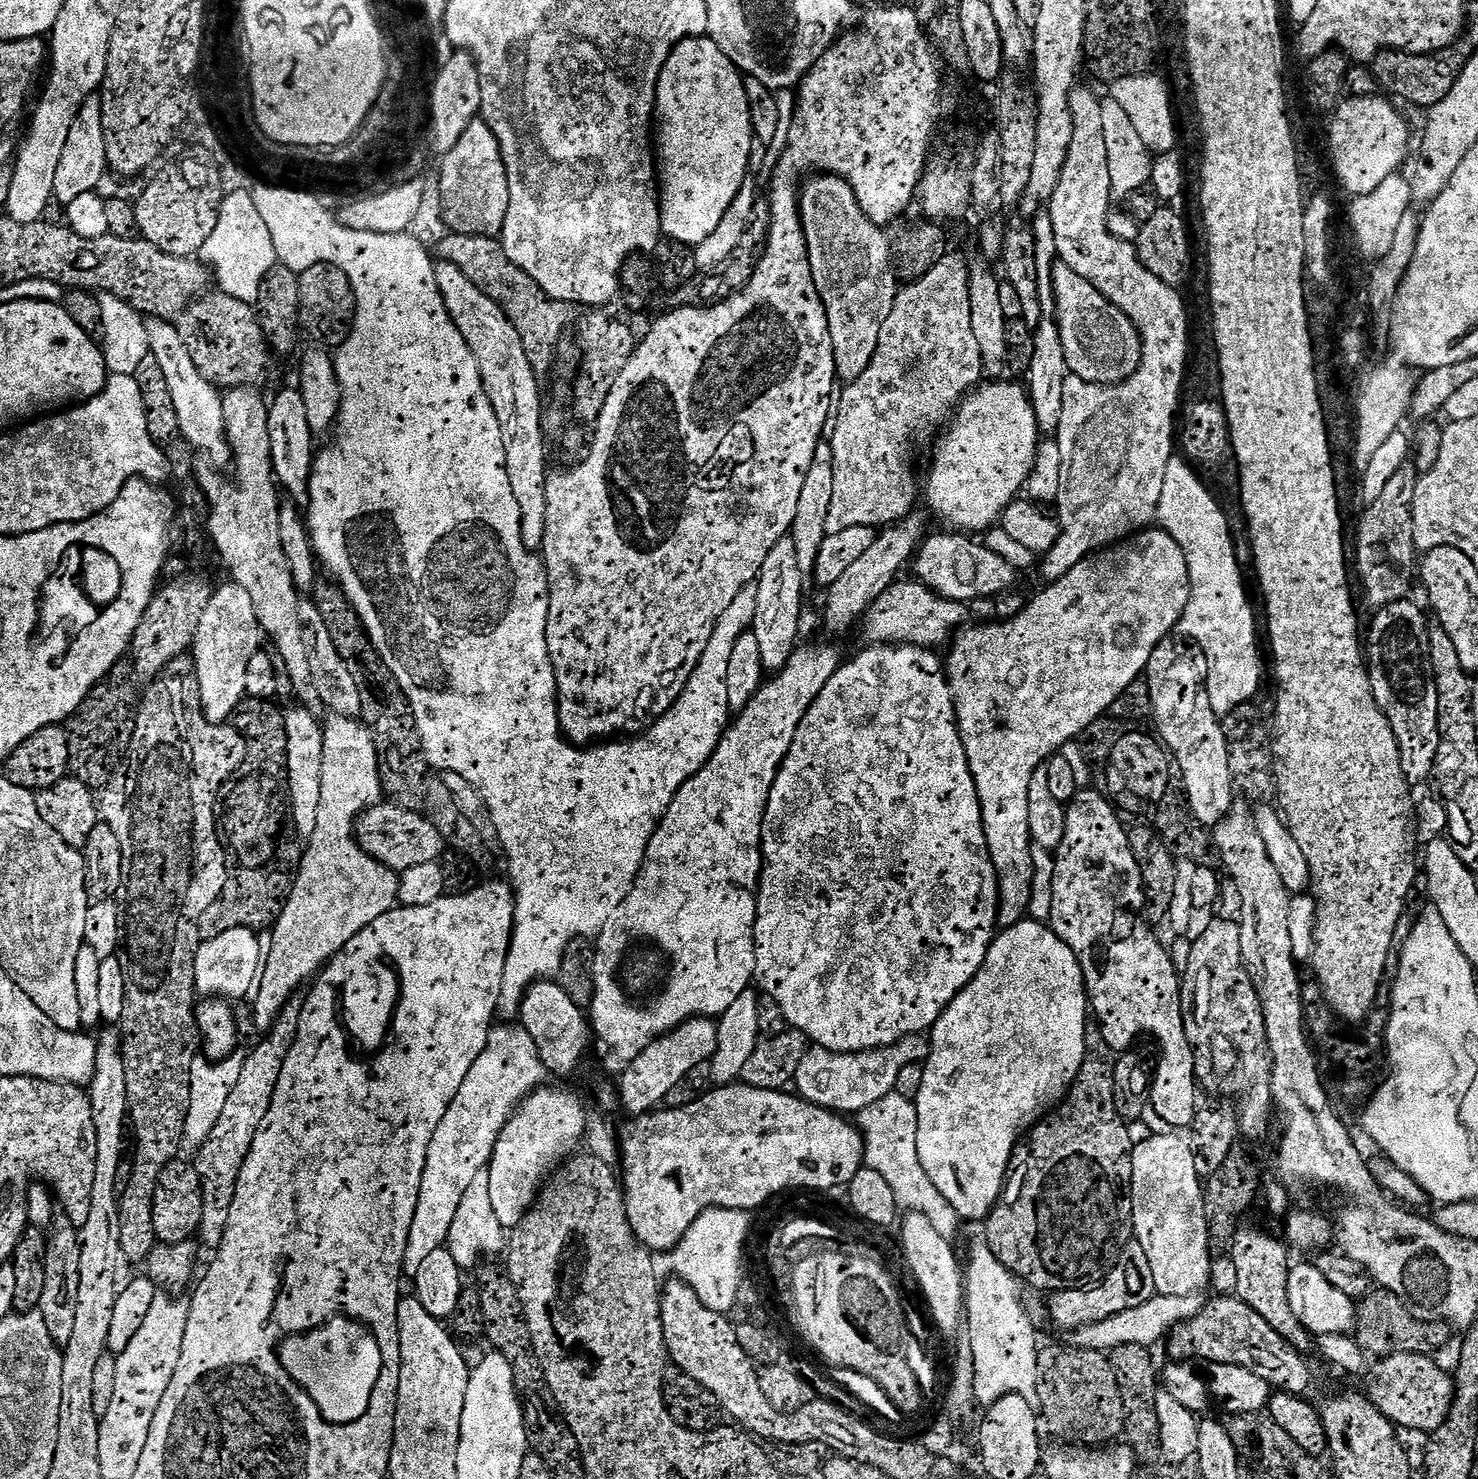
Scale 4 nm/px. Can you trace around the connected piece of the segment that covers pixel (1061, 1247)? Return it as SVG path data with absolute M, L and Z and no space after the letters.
M1089 1023L1086 1030L1086 1054L1082 1066L1076 1075L1076 1081L1068 1089L1067 1096L1045 1115L1040 1123L1035 1124L1030 1131L1021 1139L1016 1146L1016 1151L1012 1153L1012 1161L1008 1163L1008 1178L1004 1182L1004 1188L1000 1191L998 1202L992 1207L992 1213L988 1215L986 1227L988 1227L988 1237L986 1243L989 1250L1008 1267L1009 1273L1014 1277L1021 1276L1032 1287L1041 1288L1044 1294L1054 1292L1065 1292L1071 1288L1090 1288L1100 1283L1101 1279L1108 1275L1111 1268L1116 1267L1118 1258L1124 1253L1124 1248L1134 1238L1132 1231L1132 1215L1134 1206L1132 1205L1132 1150L1133 1145L1127 1134L1128 1125L1118 1114L1118 1109L1114 1104L1114 1078L1117 1057L1114 1050L1102 1038L1100 1025Z

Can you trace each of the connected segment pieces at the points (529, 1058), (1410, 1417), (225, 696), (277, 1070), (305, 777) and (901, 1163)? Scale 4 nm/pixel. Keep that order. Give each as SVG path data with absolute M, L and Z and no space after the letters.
M500 1022L493 1026L485 1049L482 1054L478 1054L474 1066L470 1066L470 1074L466 1074L462 1086L458 1086L458 1094L454 1094L442 1122L438 1122L434 1138L430 1138L430 1150L426 1150L426 1170L422 1170L422 1190L418 1190L418 1210L414 1210L414 1226L410 1226L410 1238L406 1242L405 1269L417 1272L429 1254L447 1245L450 1226L454 1226L458 1206L462 1206L462 1194L466 1194L470 1182L474 1182L474 1178L478 1178L478 1174L487 1169L498 1134L516 1107L524 1101L524 1097L545 1083L544 1076L546 1069L538 1054L538 1046L534 1046L534 1038L530 1038L530 1034L526 1034L519 1023Z
M1395 1352L1379 1361L1380 1381L1370 1391L1370 1399L1387 1420L1397 1429L1413 1428L1416 1432L1431 1434L1448 1420L1452 1397L1456 1394L1453 1377L1435 1364L1431 1355L1422 1352Z
M225 582L221 588L219 585L213 591L210 602L206 606L206 614L202 614L202 622L198 622L196 637L190 649L192 665L196 668L198 678L200 705L205 718L210 722L222 724L233 719L238 702L245 697L246 666L249 665L251 656L261 651L260 640L262 641L262 629L256 617L254 602L250 602L250 594L246 594L242 586L231 582Z
M264 1040L252 1053L244 1056L242 1074L226 1100L218 1124L204 1144L199 1145L200 1157L194 1160L194 1167L203 1184L203 1235L219 1238L224 1234L240 1171L250 1154L250 1146L254 1146L254 1134L258 1134L258 1126L262 1126L262 1118L266 1118L266 1110L270 1110L274 1086L278 1086L278 1074L282 1074L288 1050L287 1043L275 1044L272 1040Z
M303 706L295 707L284 712L286 754L288 755L288 794L293 825L301 837L307 838L314 830L314 822L318 818L318 798L322 794L324 730L315 713Z
M893 1091L857 1113L856 1120L864 1140L865 1167L877 1170L886 1179L890 1190L894 1191L897 1207L906 1212L928 1215L941 1235L951 1237L952 1232L960 1226L960 1219L957 1212L942 1198L918 1158L918 1114L915 1103L909 1097Z

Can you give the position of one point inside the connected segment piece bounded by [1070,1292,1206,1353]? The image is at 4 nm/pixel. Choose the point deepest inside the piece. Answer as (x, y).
(1145, 1325)

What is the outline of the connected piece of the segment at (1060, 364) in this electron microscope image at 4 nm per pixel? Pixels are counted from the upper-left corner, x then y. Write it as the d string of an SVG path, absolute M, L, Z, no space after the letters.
M1040 210L1036 216L1036 221L1031 221L1030 227L1036 244L1037 290L1040 292L1043 316L1040 324L1031 333L1033 334L1032 357L1028 360L1026 391L1036 415L1036 425L1040 427L1041 433L1054 434L1058 430L1058 422L1062 414L1062 386L1064 379L1070 374L1066 354L1062 350L1060 331L1056 325L1056 299L1052 293L1052 268L1058 263L1058 257L1054 242L1054 228L1047 211Z

